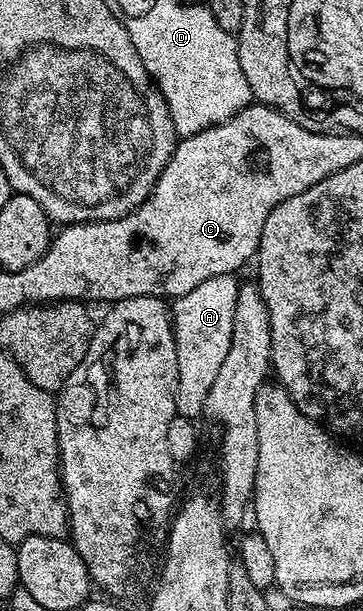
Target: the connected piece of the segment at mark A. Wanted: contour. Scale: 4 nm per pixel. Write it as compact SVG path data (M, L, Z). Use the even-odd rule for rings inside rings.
M234 274L214 276L172 302L174 341L177 343L175 411L178 416L195 419L204 412L209 389L232 346L239 287L240 282Z

